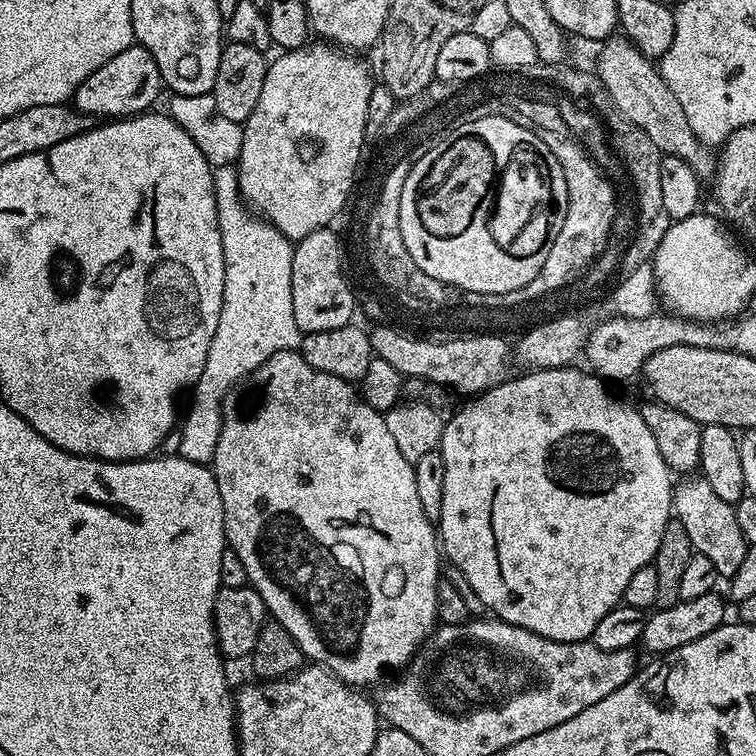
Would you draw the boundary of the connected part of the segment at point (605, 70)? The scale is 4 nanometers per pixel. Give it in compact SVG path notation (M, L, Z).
M616 34L604 40L595 75L598 80L600 78L599 83L611 107L617 108L627 120L634 122L634 126L646 130L646 134L664 156L682 158L696 176L715 177L717 153L709 145L700 143L694 130L690 130L690 122L686 122L686 114L682 111L682 102L678 102L674 90L670 90L670 86L664 81L664 75L654 63L653 57L639 52L636 45L628 41L627 36Z

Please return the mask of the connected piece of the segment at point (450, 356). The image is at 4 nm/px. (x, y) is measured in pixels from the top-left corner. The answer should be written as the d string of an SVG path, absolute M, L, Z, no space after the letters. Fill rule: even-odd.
M376 326L371 329L370 335L375 359L390 362L390 366L398 369L400 375L405 378L424 378L432 386L445 384L446 387L461 392L464 398L487 392L509 375L510 344L507 344L504 341L507 339L500 334L478 335L457 340L420 341L394 328Z

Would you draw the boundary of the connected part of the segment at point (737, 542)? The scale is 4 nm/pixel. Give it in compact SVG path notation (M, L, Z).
M684 478L684 480L675 485L672 494L672 507L674 509L675 519L682 522L682 526L686 526L686 534L690 534L690 542L693 549L699 555L710 558L710 562L714 562L714 570L717 577L730 578L738 570L738 566L742 566L742 558L746 558L746 550L749 544L746 538L742 538L742 530L738 527L738 518L734 518L734 507L731 504L722 502L722 498L718 498L718 494L714 494L714 490L710 487L710 482L706 482L703 478L695 478L696 480L688 480L692 478Z

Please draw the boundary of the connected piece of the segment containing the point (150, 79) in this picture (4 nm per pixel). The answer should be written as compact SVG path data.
M133 46L122 50L122 54L114 54L106 66L98 66L82 86L72 96L71 103L86 116L93 118L127 118L139 116L151 109L152 104L162 93L162 81L158 62L150 54L150 50Z

